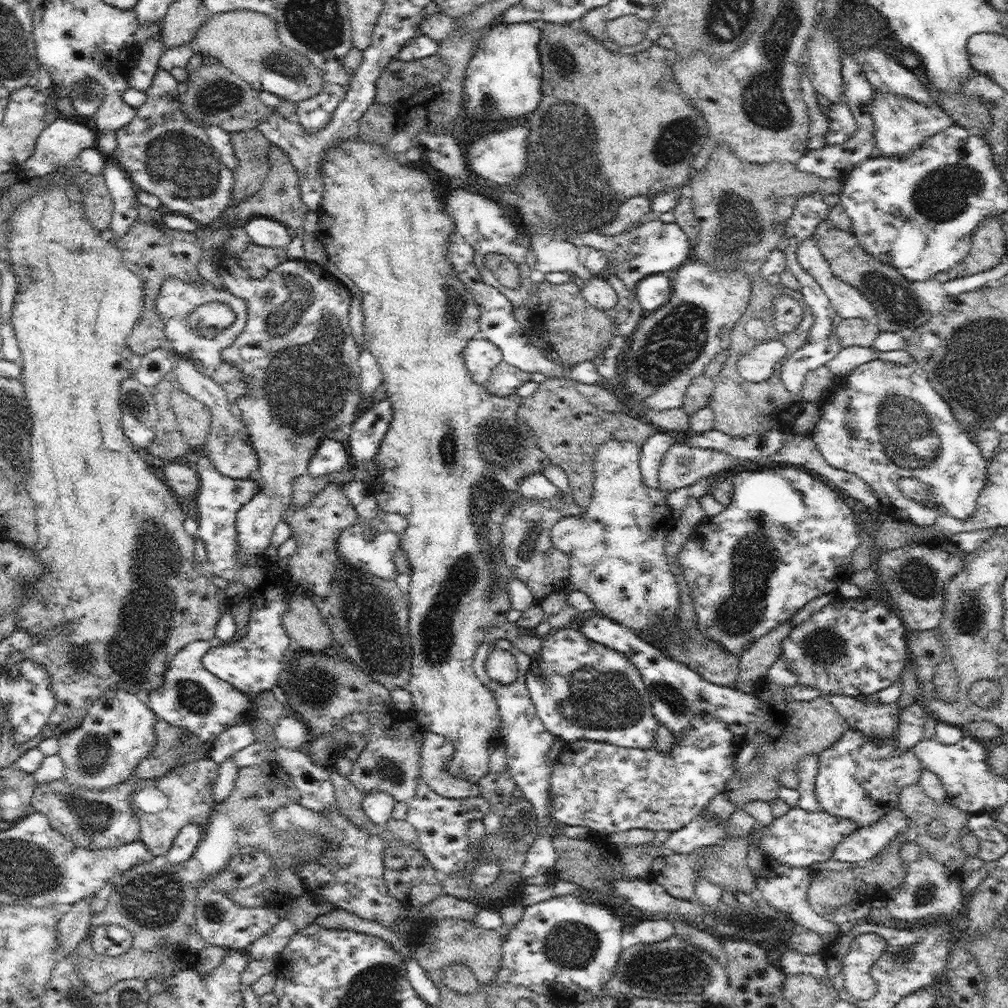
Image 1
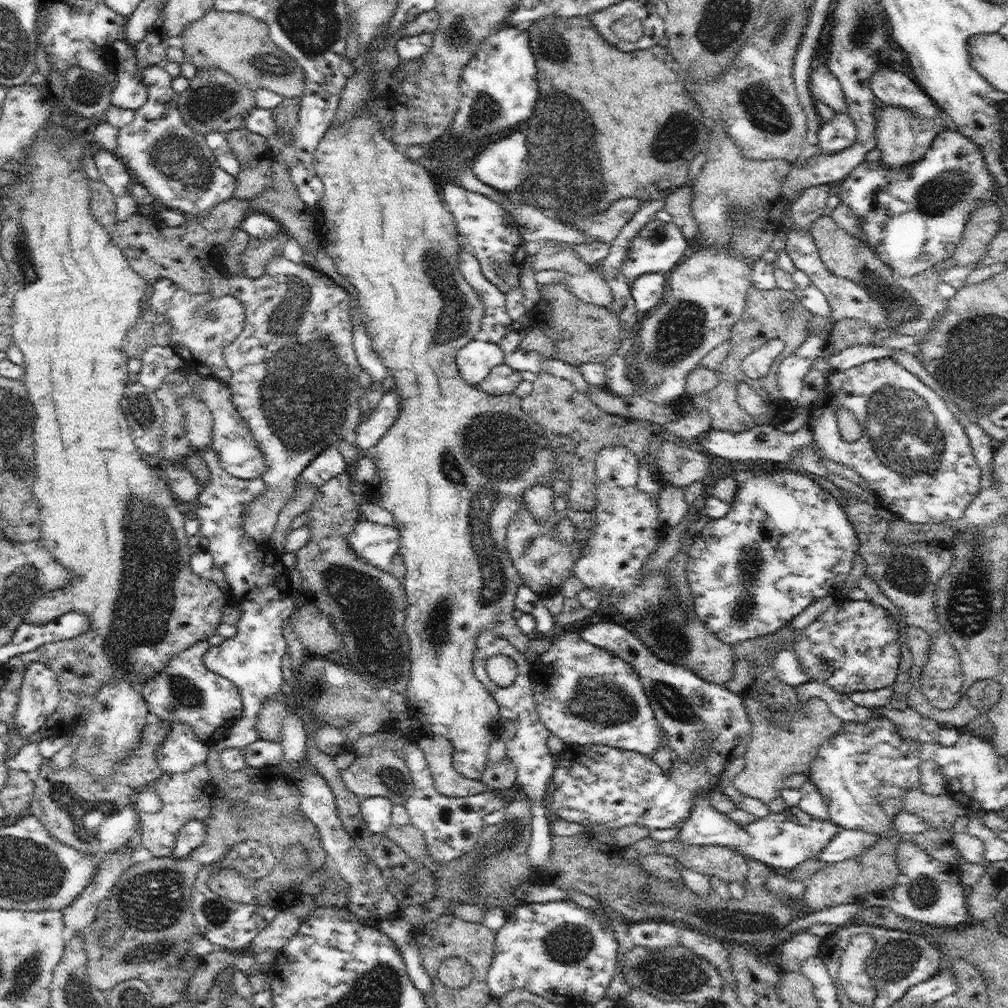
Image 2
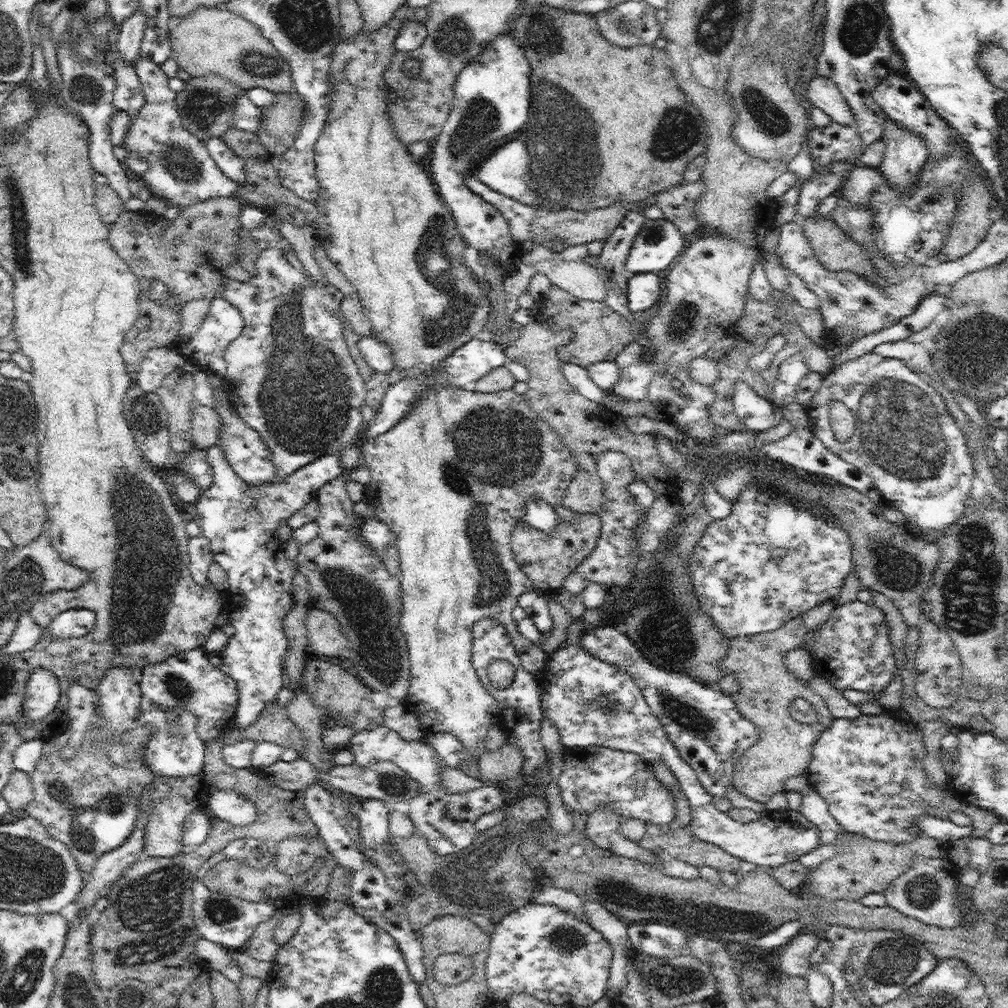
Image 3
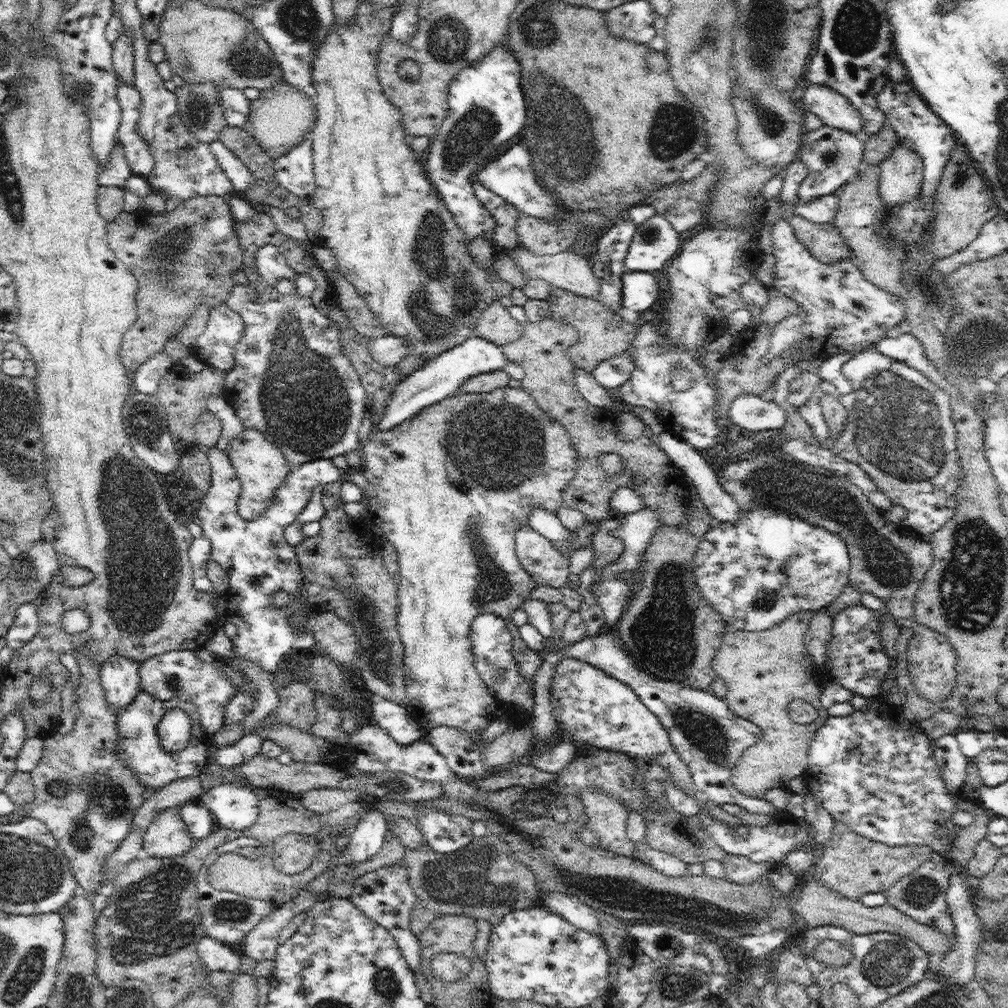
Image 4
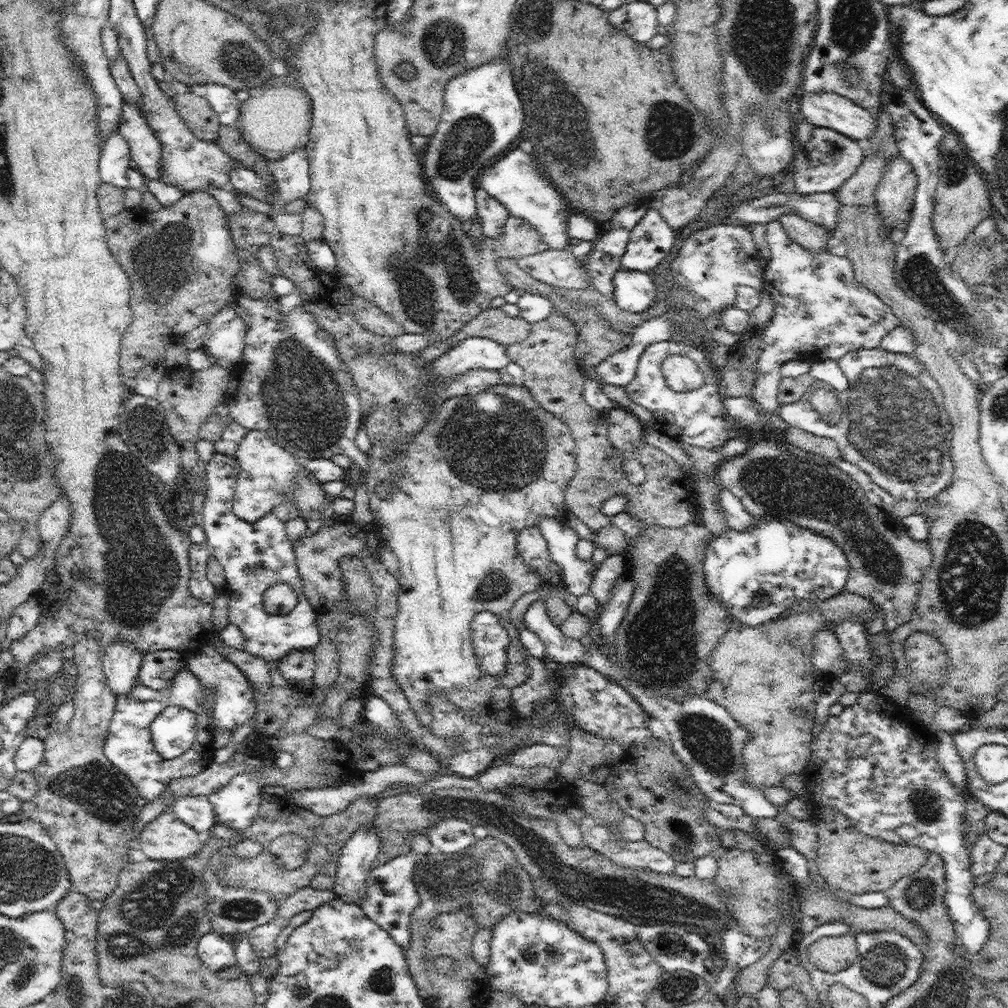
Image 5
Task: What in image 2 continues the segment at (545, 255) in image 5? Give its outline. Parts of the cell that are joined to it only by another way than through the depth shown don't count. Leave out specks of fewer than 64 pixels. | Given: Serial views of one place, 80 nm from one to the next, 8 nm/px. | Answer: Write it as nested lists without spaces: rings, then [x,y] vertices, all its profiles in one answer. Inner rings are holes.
[[[592,267],[586,272],[565,272],[568,276],[560,283],[568,284],[571,291],[582,301],[608,307],[613,301],[610,285],[601,277],[601,274]]]

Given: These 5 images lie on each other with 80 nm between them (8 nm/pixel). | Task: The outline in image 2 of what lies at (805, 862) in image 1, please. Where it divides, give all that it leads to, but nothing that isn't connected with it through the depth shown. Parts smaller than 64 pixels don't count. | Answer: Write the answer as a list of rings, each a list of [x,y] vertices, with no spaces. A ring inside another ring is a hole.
[[[699,790],[695,796],[695,806],[690,816],[679,828],[679,842],[688,845],[722,845],[746,858],[751,858],[769,868],[794,869],[808,859],[818,859],[820,852],[842,829],[834,821],[821,821],[807,812],[800,810],[798,805],[786,807],[782,812],[770,813],[766,817],[744,825],[732,821],[728,815],[718,812],[709,799],[710,790]]]

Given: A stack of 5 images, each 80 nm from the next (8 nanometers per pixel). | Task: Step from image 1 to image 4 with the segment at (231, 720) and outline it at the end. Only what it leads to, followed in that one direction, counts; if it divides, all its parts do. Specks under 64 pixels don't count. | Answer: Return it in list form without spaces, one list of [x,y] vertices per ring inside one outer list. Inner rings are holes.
[[[171,650],[164,654],[156,654],[139,666],[139,679],[141,690],[153,694],[158,700],[170,700],[176,696],[193,702],[201,718],[201,729],[205,736],[211,739],[214,732],[218,732],[225,724],[225,708],[229,705],[233,695],[237,693],[237,688],[222,669],[208,666],[208,662],[202,664],[202,660],[198,660],[196,654],[197,650]]]

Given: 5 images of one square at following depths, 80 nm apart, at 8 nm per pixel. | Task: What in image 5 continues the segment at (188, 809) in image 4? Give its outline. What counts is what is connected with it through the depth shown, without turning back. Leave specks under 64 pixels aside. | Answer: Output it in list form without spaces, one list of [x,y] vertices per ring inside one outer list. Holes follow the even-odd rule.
[[[188,795],[175,798],[169,802],[169,808],[185,823],[188,823],[198,834],[206,836],[217,823],[216,815],[207,796]]]

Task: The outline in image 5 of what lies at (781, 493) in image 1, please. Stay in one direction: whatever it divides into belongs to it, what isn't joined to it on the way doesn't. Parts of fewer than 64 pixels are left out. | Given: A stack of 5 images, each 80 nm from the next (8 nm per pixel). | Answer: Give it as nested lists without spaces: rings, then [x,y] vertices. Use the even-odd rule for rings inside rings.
[[[761,518],[754,526],[742,532],[726,530],[714,535],[709,542],[703,560],[703,575],[711,595],[719,600],[735,621],[748,626],[760,626],[778,619],[788,608],[802,600],[816,602],[828,600],[844,592],[849,562],[842,549],[831,538],[812,530],[804,530],[788,521]]]

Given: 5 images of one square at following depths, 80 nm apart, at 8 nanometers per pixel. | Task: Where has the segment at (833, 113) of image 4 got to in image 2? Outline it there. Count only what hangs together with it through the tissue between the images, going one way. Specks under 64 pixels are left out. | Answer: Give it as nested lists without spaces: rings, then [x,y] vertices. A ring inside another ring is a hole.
[[[818,55],[818,65],[811,71],[809,80],[809,89],[813,94],[815,102],[827,104],[835,114],[848,113],[847,102],[841,87],[840,81],[832,74],[827,58],[824,55]]]

